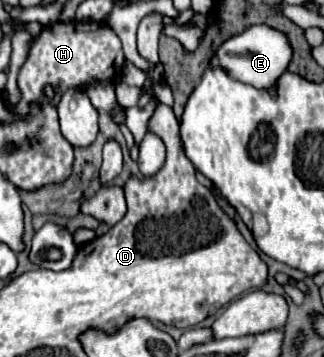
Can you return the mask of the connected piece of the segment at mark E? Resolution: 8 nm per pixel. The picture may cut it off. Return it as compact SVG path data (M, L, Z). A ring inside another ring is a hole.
M252 26L242 34L226 40L224 46L220 46L220 50L216 50L216 54L212 56L212 64L220 64L224 70L228 70L232 78L240 82L252 84L256 88L274 90L276 78L280 78L280 74L286 72L290 58L292 58L292 48L288 46L288 40L282 32L268 26Z

